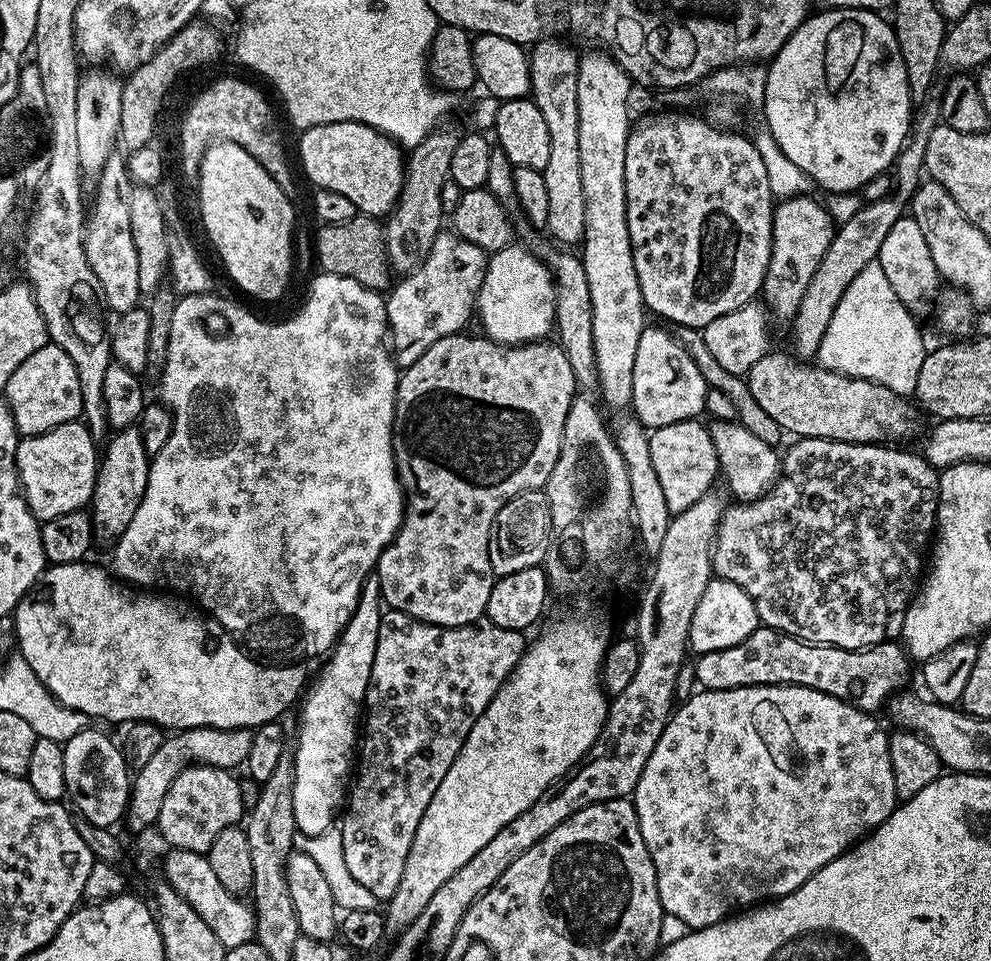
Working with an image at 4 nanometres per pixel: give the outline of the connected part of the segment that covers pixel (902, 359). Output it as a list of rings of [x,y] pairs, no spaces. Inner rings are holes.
[[[880,263],[868,264],[866,270],[850,282],[846,294],[842,294],[842,302],[838,302],[830,318],[830,326],[826,326],[818,357],[819,367],[885,384],[899,396],[911,397],[926,353],[920,328],[912,316],[915,316],[913,309],[907,308],[902,298],[894,294]]]

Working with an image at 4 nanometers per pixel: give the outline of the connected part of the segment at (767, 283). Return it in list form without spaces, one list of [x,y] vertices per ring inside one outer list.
[[[812,194],[789,196],[772,210],[772,253],[764,275],[762,300],[769,313],[784,322],[796,315],[802,294],[806,294],[806,286],[810,286],[810,278],[814,278],[814,270],[818,270],[818,262],[822,262],[822,254],[826,254],[832,241],[833,213],[814,197]]]

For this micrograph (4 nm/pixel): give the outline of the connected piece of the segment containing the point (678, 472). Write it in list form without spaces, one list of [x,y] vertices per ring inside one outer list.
[[[699,419],[674,422],[670,426],[651,429],[648,441],[650,442],[650,458],[654,471],[658,474],[658,482],[666,497],[666,506],[672,513],[690,510],[698,498],[707,492],[713,491],[712,484],[721,475],[718,454],[714,450],[711,431],[700,425]]]

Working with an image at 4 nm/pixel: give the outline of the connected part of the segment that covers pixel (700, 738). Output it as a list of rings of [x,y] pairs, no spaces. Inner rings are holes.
[[[763,684],[753,688],[731,688],[730,690],[714,690],[713,692],[696,690],[681,704],[683,705],[681,707],[679,705],[673,711],[667,726],[663,728],[662,737],[658,740],[657,745],[654,746],[654,751],[650,754],[649,761],[646,762],[643,776],[639,778],[638,786],[635,787],[632,801],[635,806],[636,817],[639,820],[639,830],[642,831],[643,841],[646,842],[646,846],[650,850],[650,858],[654,862],[658,898],[662,902],[665,912],[674,914],[674,918],[682,918],[682,922],[686,922],[686,926],[690,930],[717,924],[719,920],[726,920],[729,916],[759,905],[761,902],[771,902],[779,897],[789,896],[794,890],[798,890],[798,886],[802,886],[802,882],[806,882],[812,877],[819,868],[826,866],[831,860],[842,855],[843,852],[847,852],[853,844],[867,836],[872,829],[877,828],[882,822],[886,822],[886,818],[890,818],[890,814],[896,808],[898,801],[894,790],[894,770],[890,762],[889,733],[887,731],[884,732],[883,726],[876,721],[877,717],[871,712],[864,712],[862,709],[842,702],[830,694],[822,694],[813,688],[803,688],[793,684]]]

